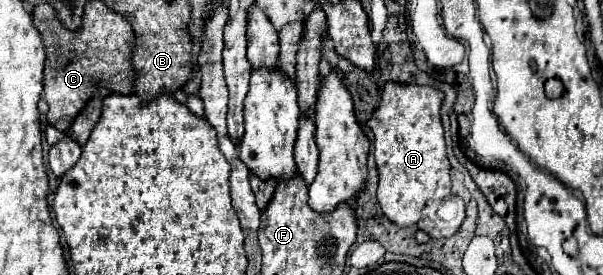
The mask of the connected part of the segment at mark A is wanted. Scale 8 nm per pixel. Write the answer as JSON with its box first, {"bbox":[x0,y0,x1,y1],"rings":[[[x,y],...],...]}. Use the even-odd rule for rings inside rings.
{"bbox":[367,82,451,228],"rings":[[[387,82],[373,116],[367,120],[375,142],[373,156],[379,170],[377,198],[383,214],[399,228],[419,222],[427,200],[451,194],[451,166],[447,162],[439,108],[443,94],[429,86]]]}

